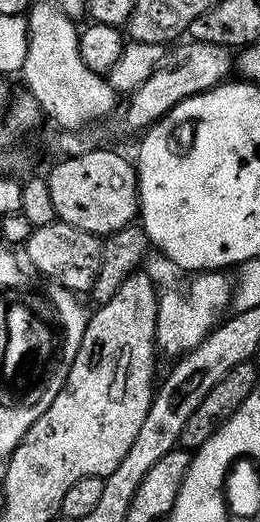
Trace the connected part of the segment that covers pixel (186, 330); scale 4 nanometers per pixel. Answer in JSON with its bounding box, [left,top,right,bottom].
[156,271,232,357]

